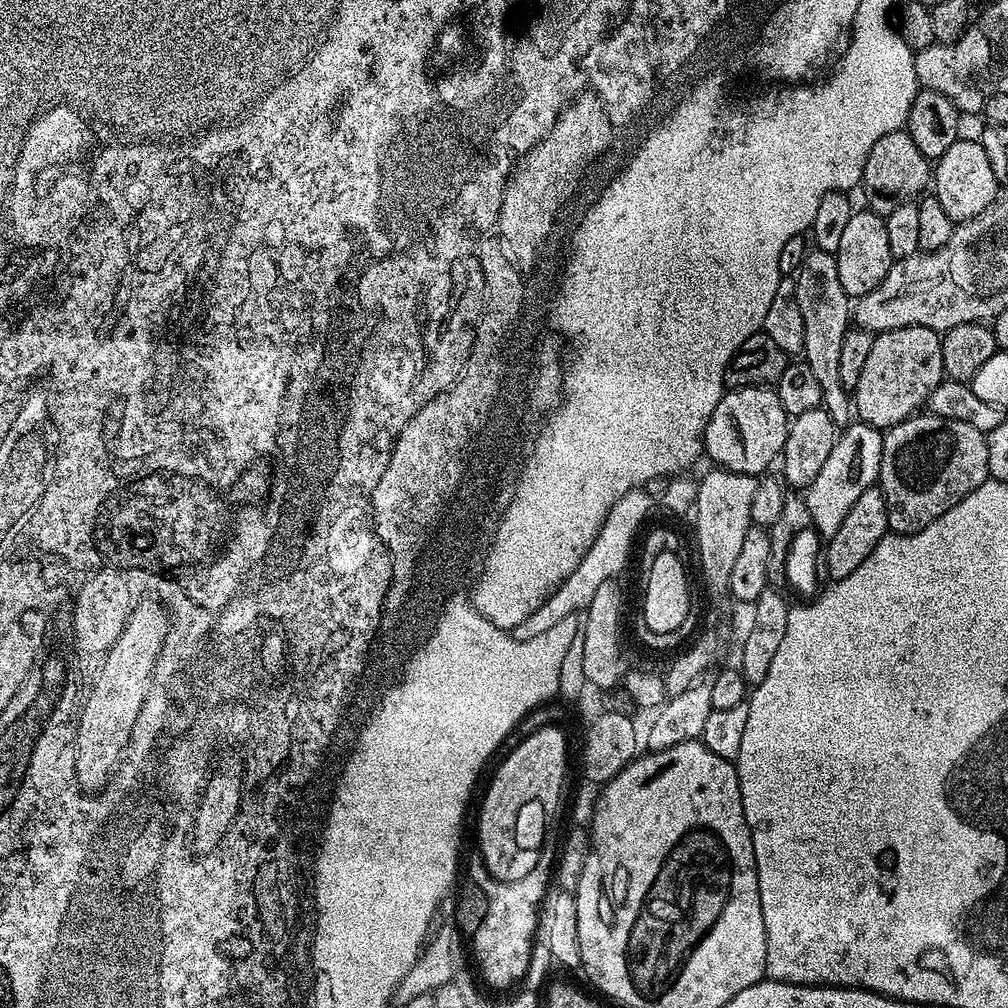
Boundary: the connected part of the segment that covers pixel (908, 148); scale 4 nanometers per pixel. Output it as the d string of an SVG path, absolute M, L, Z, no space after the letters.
M907 130L882 134L882 138L874 142L866 158L866 166L860 179L862 189L864 188L864 200L868 203L865 205L871 211L887 218L897 204L905 203L909 198L919 197L927 184L929 187L933 172L933 165L922 154L922 150L914 146L914 138L910 138Z

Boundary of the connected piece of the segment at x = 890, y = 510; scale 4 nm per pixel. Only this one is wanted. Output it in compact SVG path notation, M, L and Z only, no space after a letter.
M917 414L884 432L878 487L884 495L888 527L897 536L930 526L987 479L988 437L966 422Z

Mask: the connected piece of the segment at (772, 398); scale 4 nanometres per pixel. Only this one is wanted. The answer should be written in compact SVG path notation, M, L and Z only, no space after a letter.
M775 387L734 388L725 391L704 431L704 452L713 460L713 465L724 468L728 472L759 477L771 469L768 467L775 460L777 463L781 459L789 423L790 417L786 414Z

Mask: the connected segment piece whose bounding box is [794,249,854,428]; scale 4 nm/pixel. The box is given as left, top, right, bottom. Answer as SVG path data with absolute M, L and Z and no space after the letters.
M820 249L809 251L803 265L795 275L795 298L804 322L803 357L810 370L817 376L824 392L823 407L838 428L847 427L854 416L854 406L849 391L841 382L839 355L842 340L850 327L851 299L839 281L837 260L833 253Z

